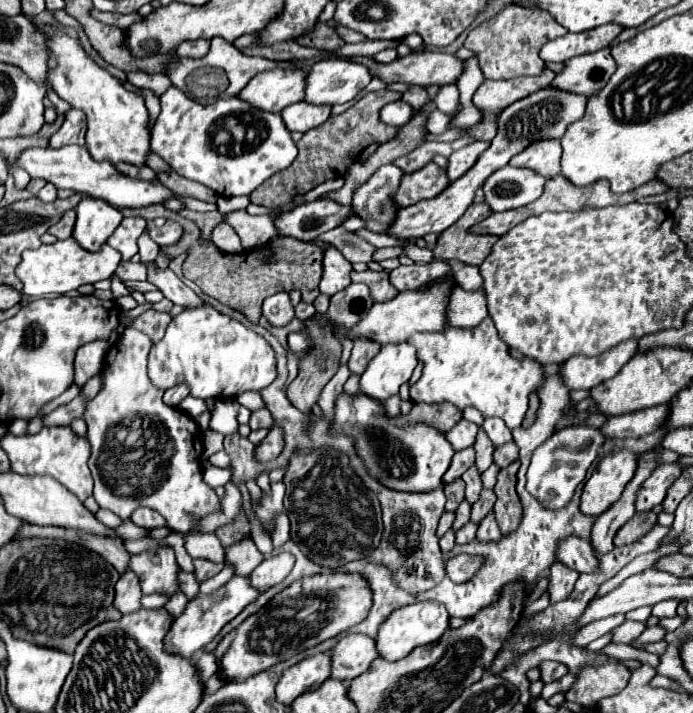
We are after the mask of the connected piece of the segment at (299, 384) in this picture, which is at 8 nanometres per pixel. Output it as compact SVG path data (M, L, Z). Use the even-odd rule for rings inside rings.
M314 314L312 318L304 320L306 324L306 332L312 338L312 346L310 350L300 358L300 366L298 366L298 376L292 380L292 384L286 388L286 396L288 400L302 412L310 412L310 408L318 402L318 396L322 392L322 388L328 384L328 380L338 372L340 366L340 354L342 354L342 344L338 340L338 336L332 332L332 326L328 324L328 318L322 314Z

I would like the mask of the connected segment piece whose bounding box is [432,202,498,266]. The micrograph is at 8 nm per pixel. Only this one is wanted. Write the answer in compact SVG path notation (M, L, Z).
M472 204L464 216L446 228L438 236L438 242L434 246L434 262L448 262L448 260L460 260L464 264L480 266L484 258L492 252L492 246L496 244L496 236L474 236L468 234L468 228L474 226L478 220L484 220L490 216L490 208L482 204Z

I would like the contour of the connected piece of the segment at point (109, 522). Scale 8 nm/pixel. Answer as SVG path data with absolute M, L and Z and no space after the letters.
M100 508L95 513L95 516L99 522L106 524L106 526L110 526L111 528L117 528L124 523L124 521L121 518L119 518L107 509Z

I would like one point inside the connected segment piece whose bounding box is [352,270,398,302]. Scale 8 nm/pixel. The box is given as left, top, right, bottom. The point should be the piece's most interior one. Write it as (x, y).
(381, 290)

